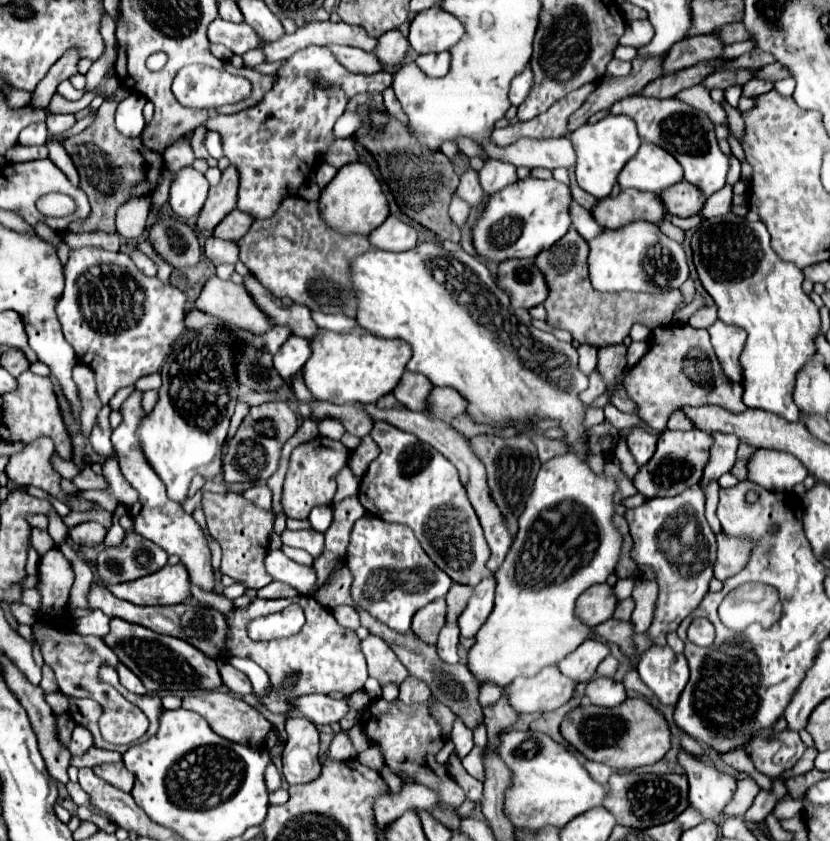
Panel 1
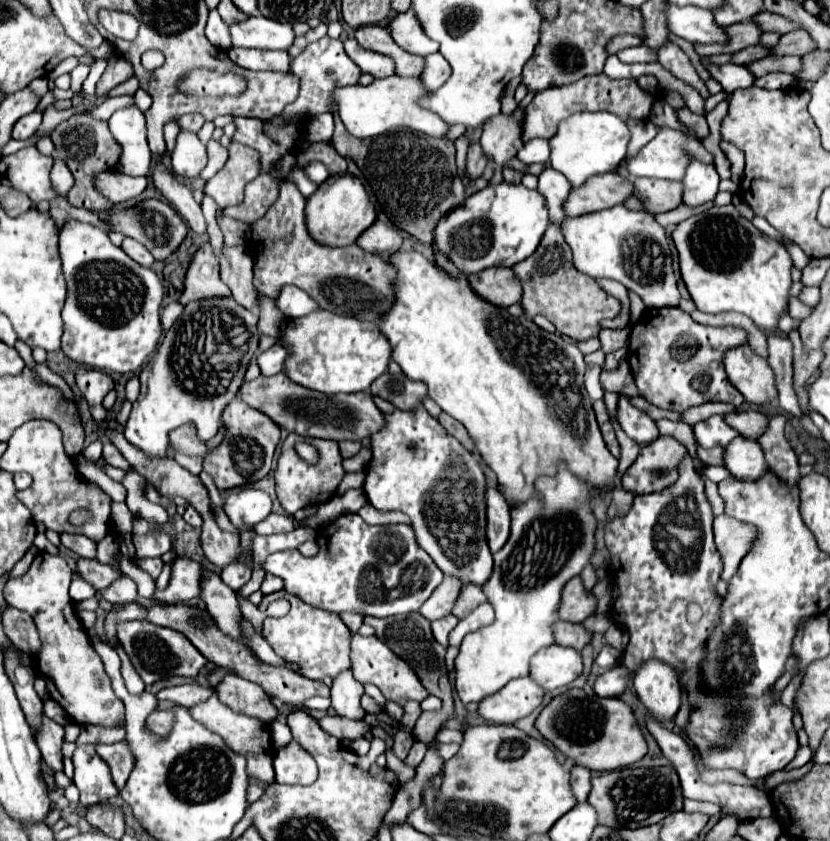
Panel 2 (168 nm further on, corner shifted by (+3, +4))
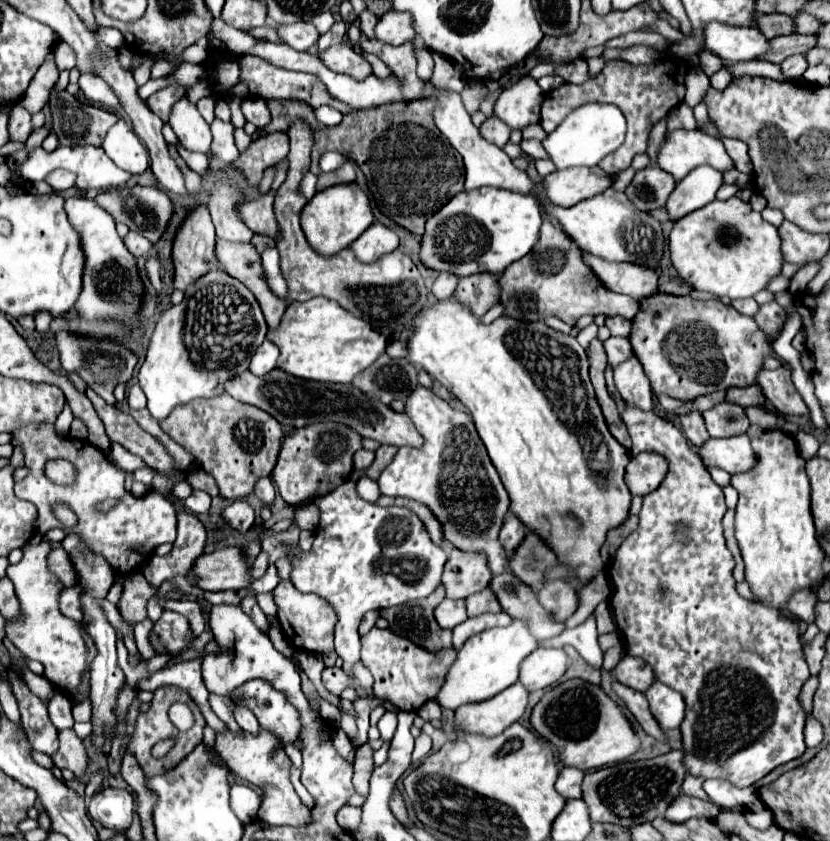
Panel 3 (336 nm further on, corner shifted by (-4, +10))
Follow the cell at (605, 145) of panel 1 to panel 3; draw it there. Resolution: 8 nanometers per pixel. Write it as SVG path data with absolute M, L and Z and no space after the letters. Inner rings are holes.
M582 104L564 122L548 134L542 142L550 154L556 168L574 168L574 166L596 166L604 156L616 152L626 136L626 118L618 106L612 104Z

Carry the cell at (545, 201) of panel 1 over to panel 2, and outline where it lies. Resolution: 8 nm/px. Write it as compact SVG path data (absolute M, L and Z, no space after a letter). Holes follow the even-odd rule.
M489 184L437 222L433 248L447 256L463 274L477 274L491 266L511 268L537 250L547 224L545 198L537 190L527 190L523 184Z

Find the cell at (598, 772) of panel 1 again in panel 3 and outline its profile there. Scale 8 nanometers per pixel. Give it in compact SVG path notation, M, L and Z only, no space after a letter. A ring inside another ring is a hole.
M562 768L558 780L556 780L556 790L564 798L580 798L582 796L582 780L584 772L578 768Z

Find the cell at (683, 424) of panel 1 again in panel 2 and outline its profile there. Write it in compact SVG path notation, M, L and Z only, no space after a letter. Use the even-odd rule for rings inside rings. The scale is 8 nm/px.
M705 402L701 406L695 406L695 408L689 408L683 412L683 422L687 422L689 426L693 426L695 422L701 422L701 420L707 420L709 416L713 414L731 414L735 412L737 408L733 404L725 404L725 402Z

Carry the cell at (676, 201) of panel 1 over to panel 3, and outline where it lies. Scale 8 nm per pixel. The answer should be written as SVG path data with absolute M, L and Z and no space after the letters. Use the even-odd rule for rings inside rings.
M646 166L644 170L636 172L632 184L626 190L626 196L638 210L656 210L662 208L674 190L676 180L672 174L660 170L658 166Z

